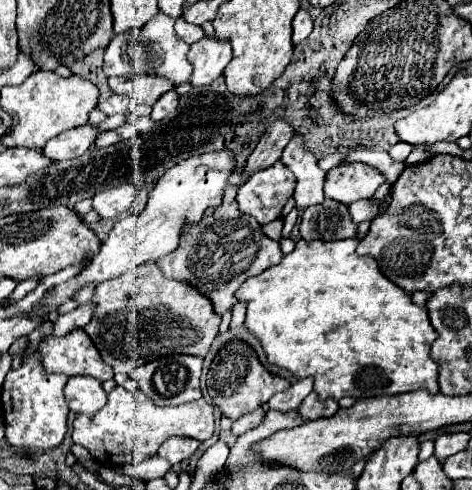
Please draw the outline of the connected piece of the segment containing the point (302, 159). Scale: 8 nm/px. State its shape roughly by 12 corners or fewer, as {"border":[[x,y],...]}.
{"border":[[303,136],[281,162],[297,176],[295,208],[323,202],[325,172]]}

